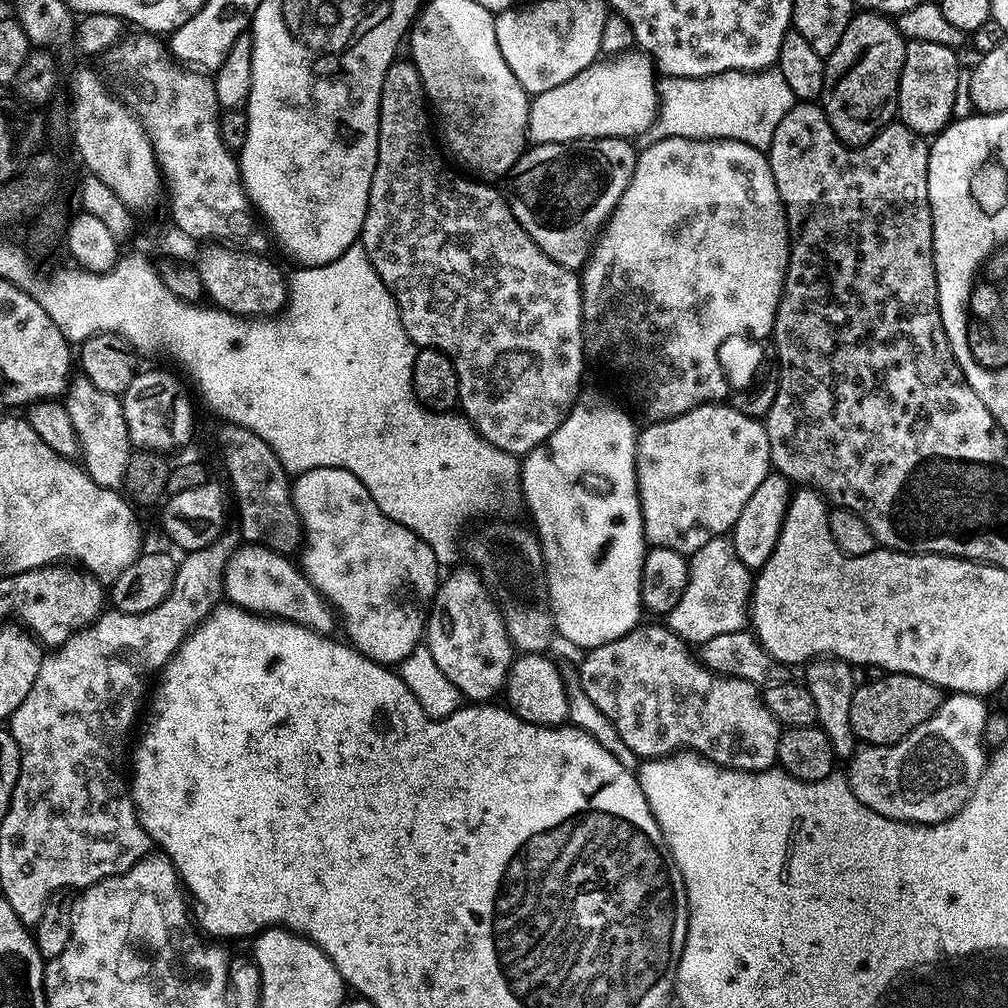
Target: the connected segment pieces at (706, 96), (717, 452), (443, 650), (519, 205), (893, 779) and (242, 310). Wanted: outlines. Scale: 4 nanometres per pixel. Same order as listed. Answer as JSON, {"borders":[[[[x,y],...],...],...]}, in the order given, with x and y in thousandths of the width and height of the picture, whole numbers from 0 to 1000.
{"borders":[[[[770,69],[717,71],[711,75],[665,75],[654,80],[651,120],[643,129],[649,129],[647,139],[660,139],[666,135],[686,139],[731,139],[740,141],[740,145],[761,149],[766,146],[772,123],[789,102],[790,94],[784,85],[780,85],[780,77],[776,77]]],[[[722,399],[693,401],[663,417],[644,420],[644,425],[634,430],[631,485],[635,487],[639,535],[644,541],[686,550],[700,542],[700,538],[725,529],[736,504],[764,469],[766,451],[761,424],[751,414],[731,405],[725,405]]],[[[448,565],[444,572],[436,576],[433,584],[433,590],[429,593],[427,606],[423,612],[423,642],[427,645],[427,649],[431,649],[431,657],[435,657],[438,669],[442,669],[442,673],[446,673],[446,677],[450,677],[450,681],[454,681],[457,691],[464,696],[484,696],[489,692],[488,690],[496,690],[500,682],[500,676],[504,674],[504,663],[508,660],[510,654],[510,644],[504,636],[504,630],[500,624],[500,614],[497,613],[493,600],[486,594],[485,584],[482,582],[479,574],[475,570],[472,571],[468,567],[452,567],[456,565]]],[[[598,135],[596,139],[576,139],[569,143],[533,143],[517,151],[512,164],[503,176],[502,197],[510,216],[526,232],[526,236],[554,264],[568,268],[578,267],[587,253],[589,239],[594,235],[603,215],[613,204],[633,154],[622,138]]],[[[963,688],[941,689],[939,692],[934,693],[933,697],[929,699],[925,709],[920,710],[909,723],[903,728],[896,730],[889,738],[867,738],[854,741],[852,745],[844,751],[843,757],[845,757],[845,759],[839,763],[841,778],[845,781],[845,787],[849,789],[851,796],[863,800],[863,804],[867,804],[871,808],[882,810],[885,813],[900,813],[906,817],[933,817],[935,814],[940,813],[943,810],[947,810],[948,805],[962,792],[962,788],[966,784],[970,772],[976,766],[976,759],[978,757],[978,727],[976,721],[979,718],[979,712],[982,707],[981,700],[976,699],[976,696],[973,691]]],[[[228,244],[203,246],[206,247],[199,252],[196,265],[205,297],[213,305],[243,315],[270,315],[287,301],[283,271],[278,271],[268,259]]]]}

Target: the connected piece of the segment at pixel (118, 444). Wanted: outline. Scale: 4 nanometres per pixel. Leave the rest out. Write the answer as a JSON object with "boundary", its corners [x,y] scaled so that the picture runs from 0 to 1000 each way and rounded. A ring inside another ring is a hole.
{"boundary":[[[79,371],[76,372],[76,377],[74,374],[70,378],[62,400],[63,406],[67,408],[69,419],[73,419],[73,431],[77,431],[83,467],[90,476],[97,478],[97,482],[112,486],[122,485],[126,458],[133,441],[127,433],[120,394],[105,391],[105,387],[97,387],[93,379],[89,379]]]}

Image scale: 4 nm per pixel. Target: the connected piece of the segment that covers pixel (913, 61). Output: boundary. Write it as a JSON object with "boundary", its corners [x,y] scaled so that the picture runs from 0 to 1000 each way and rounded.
{"boundary":[[[900,41],[891,89],[891,115],[900,127],[925,137],[940,126],[949,110],[948,95],[954,89],[952,67],[953,57],[945,49],[931,46],[931,42]]]}

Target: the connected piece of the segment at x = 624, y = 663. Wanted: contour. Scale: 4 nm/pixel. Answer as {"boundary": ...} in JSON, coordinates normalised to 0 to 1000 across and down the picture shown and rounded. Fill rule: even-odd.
{"boundary":[[[636,618],[634,621],[624,625],[617,633],[609,637],[601,637],[597,641],[586,644],[583,651],[575,659],[575,674],[573,680],[586,696],[608,717],[609,723],[617,730],[617,734],[635,752],[654,752],[656,750],[665,750],[674,747],[676,744],[682,744],[707,758],[713,758],[716,762],[730,762],[734,766],[755,766],[761,762],[767,761],[771,757],[772,736],[776,720],[764,708],[762,701],[758,699],[758,692],[755,684],[751,680],[733,675],[727,671],[711,671],[710,668],[703,666],[695,659],[689,650],[687,651],[684,640],[676,635],[666,623],[655,619]]]}

